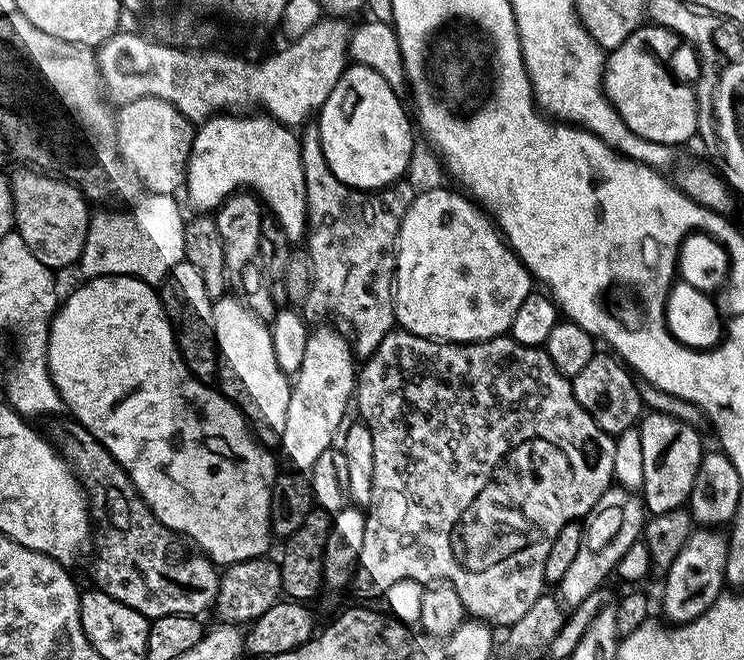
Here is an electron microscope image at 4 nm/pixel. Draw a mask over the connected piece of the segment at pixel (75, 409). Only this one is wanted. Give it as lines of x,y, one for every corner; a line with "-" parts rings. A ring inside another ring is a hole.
93,276
83,281
84,285
81,288
76,288
68,296
68,301
61,303
57,307
56,315
52,318
52,325
48,327
48,369
52,375
54,386
58,390
58,394
62,398
65,409
70,413
72,411
71,419
77,424
81,424
86,430
90,430
90,434
94,434
94,438
98,438
98,442
102,442
102,446
106,446
106,450
110,450
110,454
114,454
114,458
126,470
126,474
134,482
134,486
138,490
138,494
146,502
146,506
150,506
150,510
158,518
158,522
162,522
171,532
178,532
181,536
187,538
199,551
203,552
213,564
217,566
227,566
229,564
237,564
243,560
250,558
258,558
265,555
269,550
268,543
274,540
272,535
272,527
270,526
270,498
272,497
272,483
275,482
278,469
276,464
272,461
273,453
265,448
255,436
252,435
252,430
248,426
247,420
231,400
224,395
223,392
217,390
215,387
201,384
199,380
192,377
192,372
186,366
186,362
180,356
180,348
176,345
176,333
172,330
172,322
168,318
168,313
164,311
164,301
161,293
157,291
153,285
147,284
145,280
139,280
133,276

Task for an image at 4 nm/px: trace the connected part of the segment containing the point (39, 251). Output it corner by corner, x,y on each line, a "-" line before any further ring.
21,167
21,172
11,173
12,201
16,215
15,231
30,246
30,250
48,268
61,270
77,263
82,254
88,233
89,201
73,181
37,170

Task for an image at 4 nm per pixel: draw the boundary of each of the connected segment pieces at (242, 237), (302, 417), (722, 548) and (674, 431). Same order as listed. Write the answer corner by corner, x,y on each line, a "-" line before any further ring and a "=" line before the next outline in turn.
255,195
230,196
218,209
216,225
218,234
222,234
222,246
226,250
226,274
231,295
243,302
255,316
271,322
276,316
278,305
271,300
270,294
266,291
264,277
258,271
257,256
262,239
260,208
262,212
261,201
=
316,326
309,331
306,358
302,358
302,366
292,380
290,406
286,409
286,430
282,430
278,452
296,470
310,470
314,462
318,462
322,450
333,447
335,440
332,439
335,436
337,439
345,423
344,411
350,408
354,400
358,375
357,357
353,353
349,337
339,327
328,327
336,326
=
697,527
668,568
664,580
664,612
673,625
688,624
703,614
725,591
724,571
728,537
714,528
=
653,411
639,421
638,427
642,438
642,499
645,509
657,516
666,514
666,510
685,507
702,455
697,429
670,414

